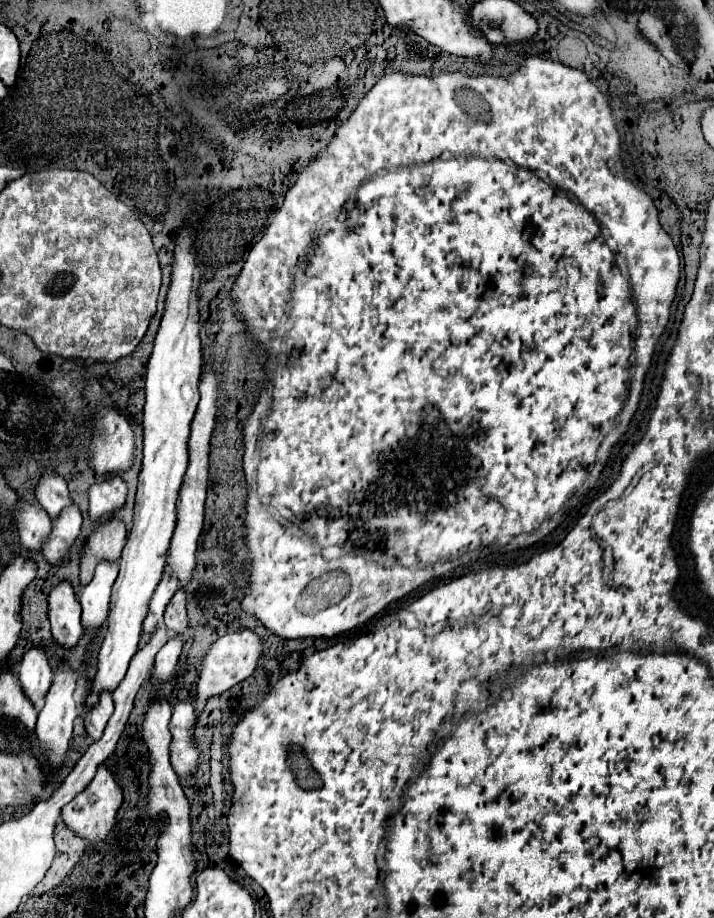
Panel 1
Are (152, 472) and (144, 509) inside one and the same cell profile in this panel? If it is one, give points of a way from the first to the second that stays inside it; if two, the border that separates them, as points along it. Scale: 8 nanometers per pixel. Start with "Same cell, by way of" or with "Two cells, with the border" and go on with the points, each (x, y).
Same cell, by way of (152, 491)

